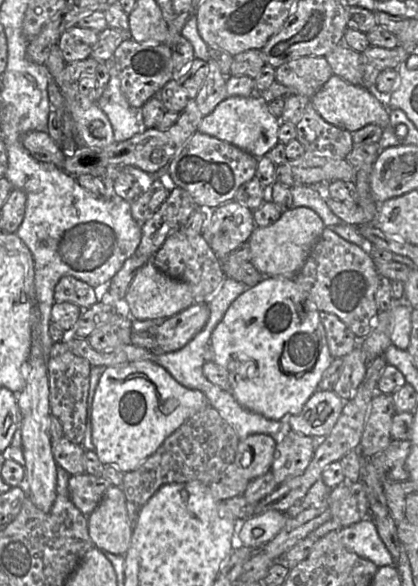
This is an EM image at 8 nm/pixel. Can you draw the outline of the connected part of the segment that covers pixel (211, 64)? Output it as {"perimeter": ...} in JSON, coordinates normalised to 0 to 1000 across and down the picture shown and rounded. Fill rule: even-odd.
{"perimeter":[[[512,101],[495,104],[498,123],[493,133],[462,171],[486,198],[510,191],[517,181],[543,167],[543,148],[538,131]]]}

